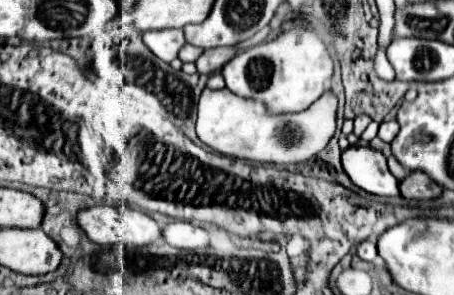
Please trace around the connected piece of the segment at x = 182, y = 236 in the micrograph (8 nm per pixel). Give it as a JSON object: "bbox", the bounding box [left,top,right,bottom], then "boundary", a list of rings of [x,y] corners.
{"bbox":[163,221,207,249],"boundary":[[[173,221],[163,227],[163,241],[177,249],[197,249],[207,245],[207,233],[187,221]]]}

